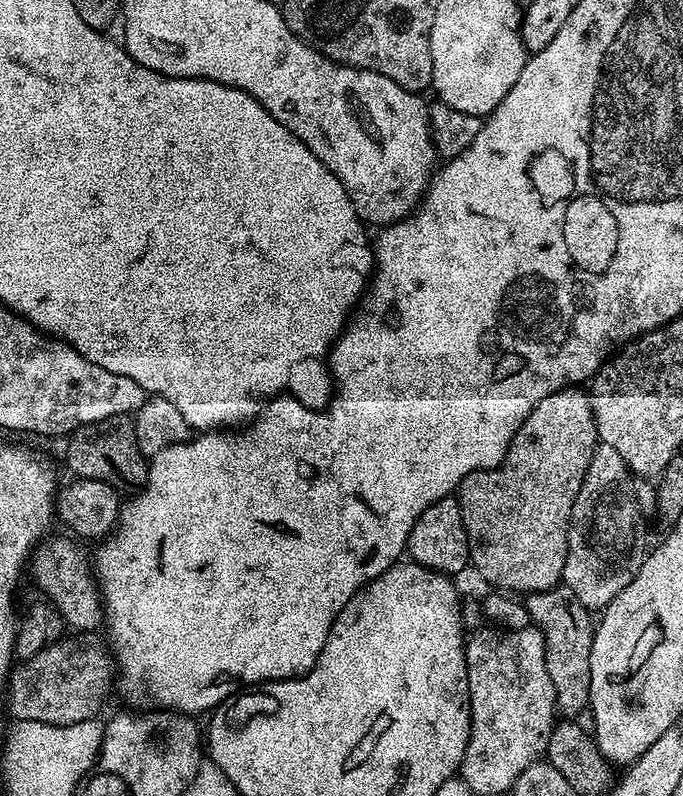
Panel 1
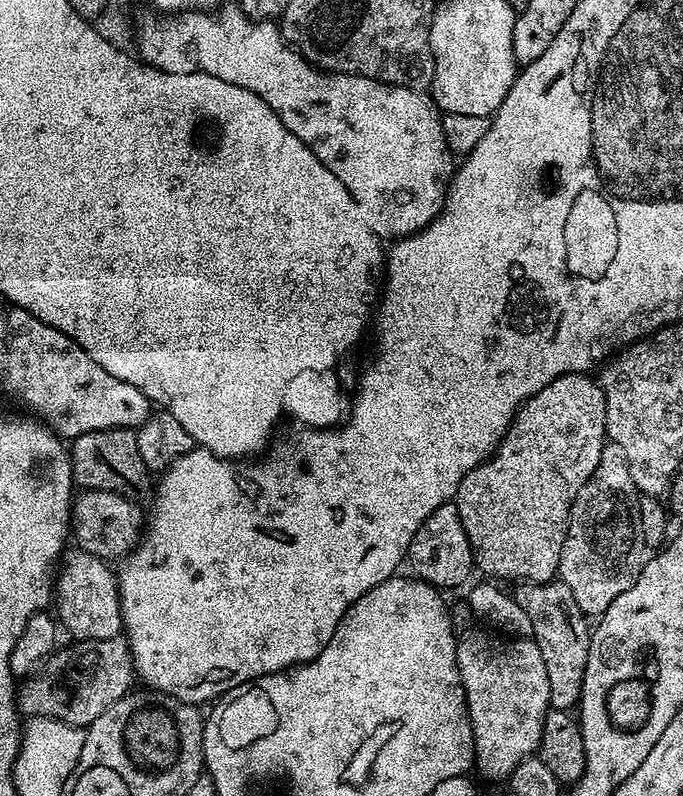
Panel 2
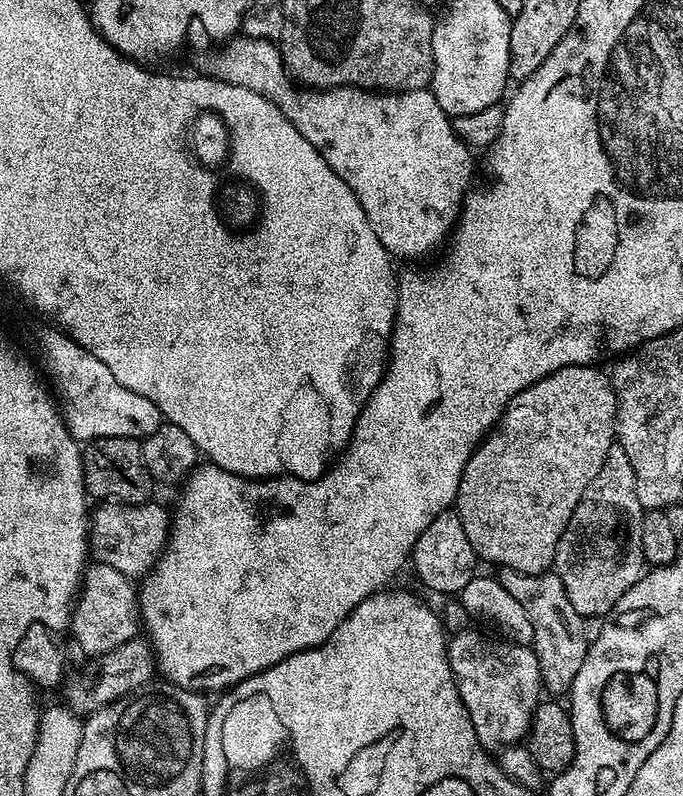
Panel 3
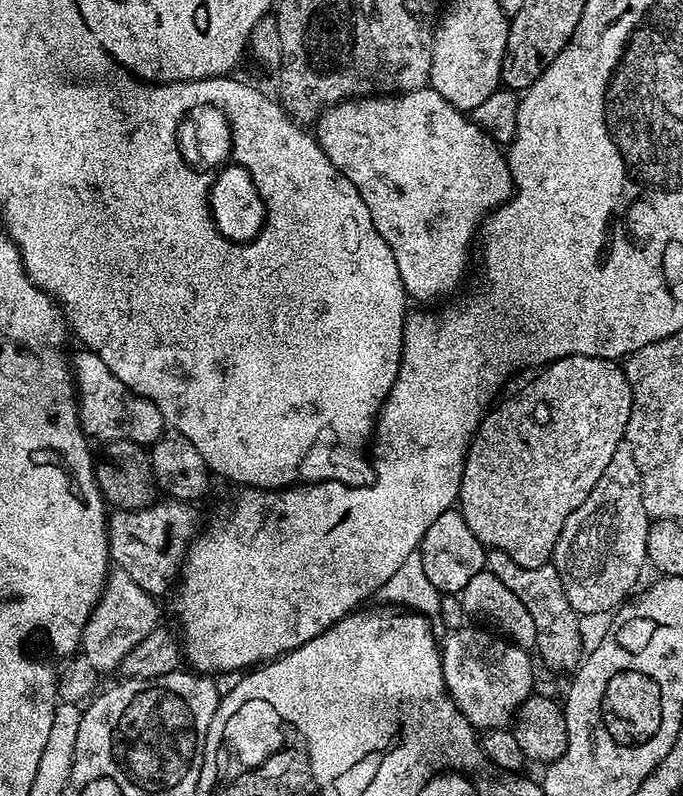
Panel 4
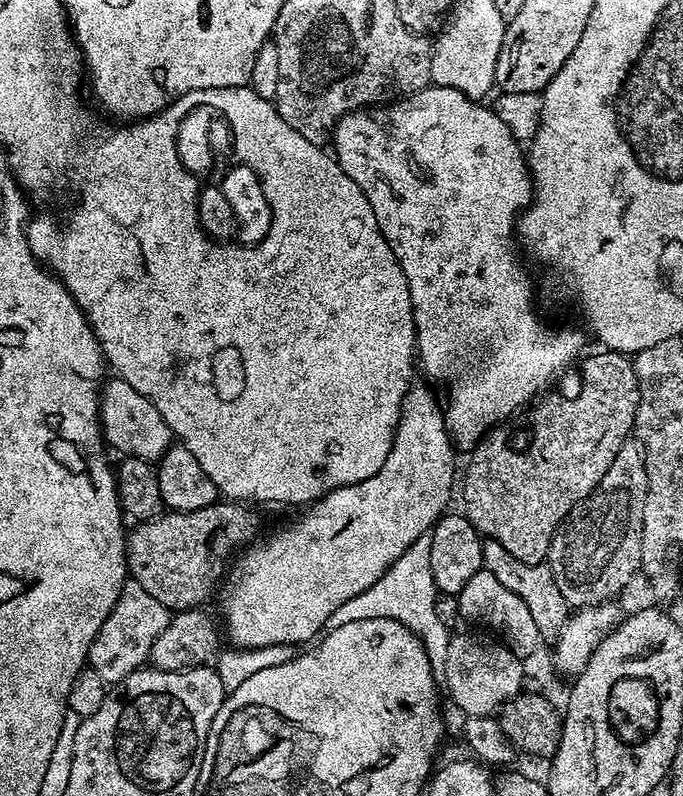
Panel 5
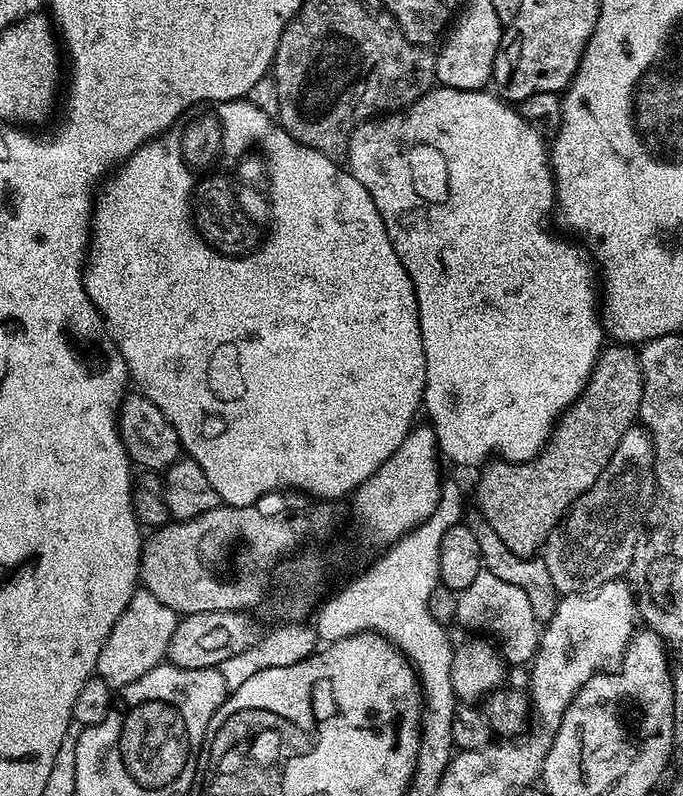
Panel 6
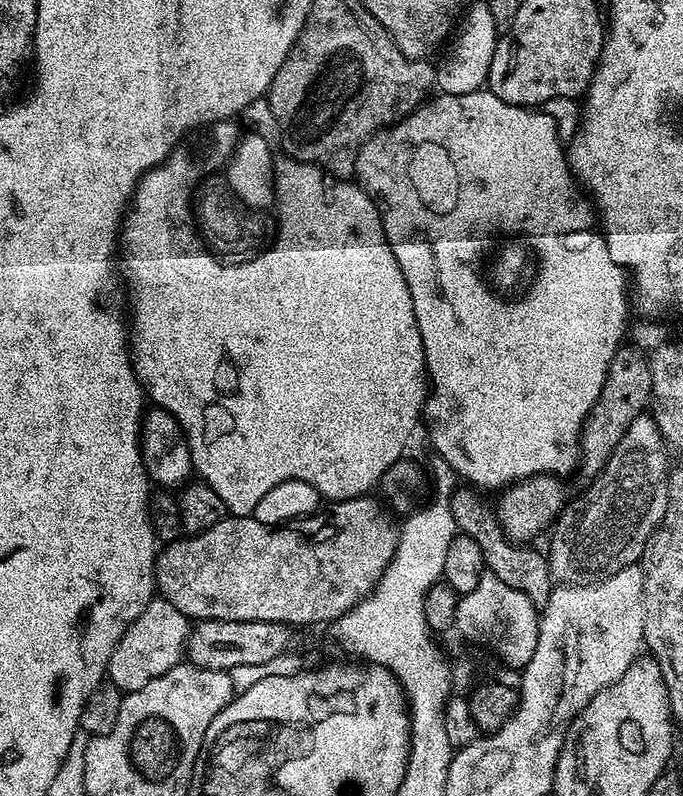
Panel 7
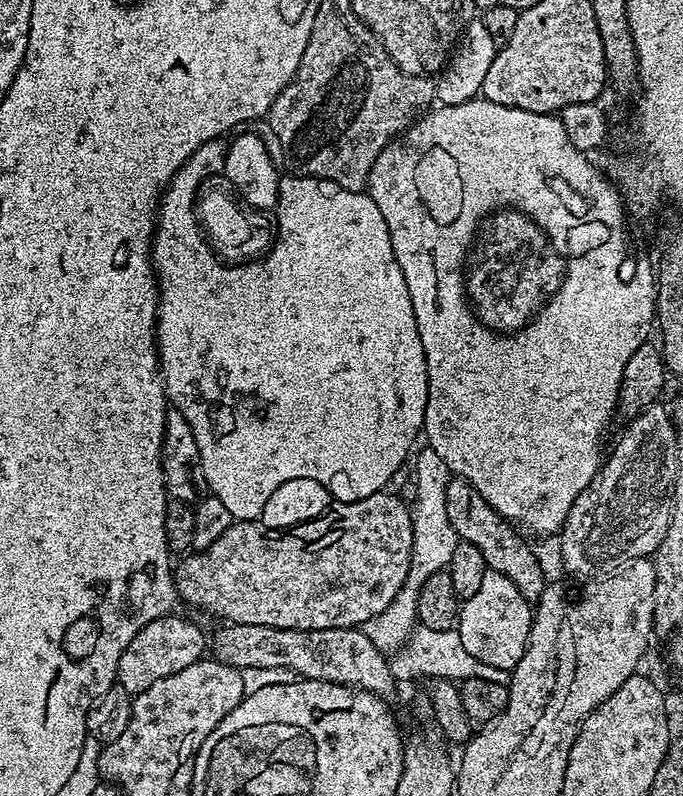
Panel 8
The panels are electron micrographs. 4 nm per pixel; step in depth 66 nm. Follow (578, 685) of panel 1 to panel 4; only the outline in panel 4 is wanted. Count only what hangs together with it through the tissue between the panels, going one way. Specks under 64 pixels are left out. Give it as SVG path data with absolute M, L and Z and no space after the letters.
M493 548L486 556L486 571L499 578L518 598L518 602L522 602L522 606L526 606L530 618L534 618L534 630L536 631L534 652L538 660L538 655L540 655L540 660L546 667L553 668L556 672L569 671L568 673L571 673L582 659L582 651L580 652L580 623L582 620L574 610L574 606L570 606L570 598L566 598L566 590L562 590L562 578L558 578L558 570L554 565L549 562L533 568L518 566L518 562L514 562L514 558L510 558L510 554Z

